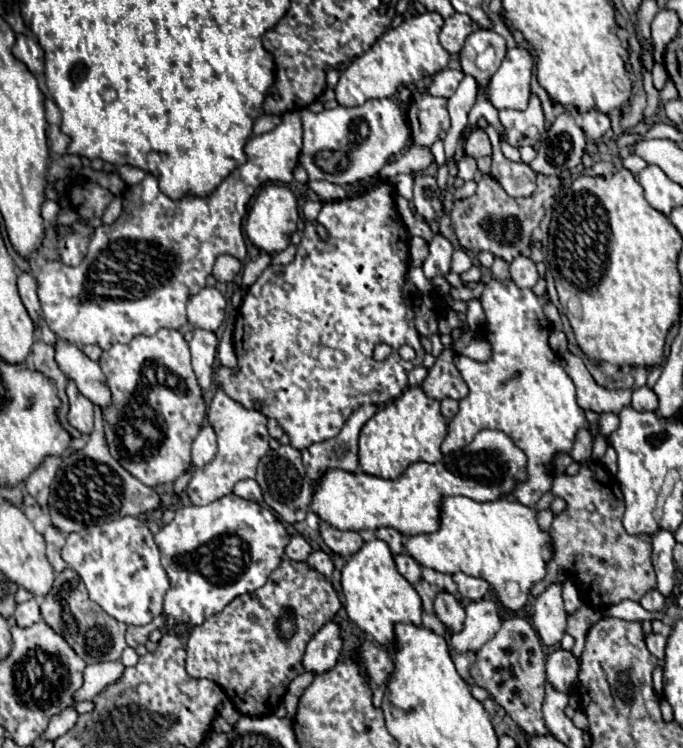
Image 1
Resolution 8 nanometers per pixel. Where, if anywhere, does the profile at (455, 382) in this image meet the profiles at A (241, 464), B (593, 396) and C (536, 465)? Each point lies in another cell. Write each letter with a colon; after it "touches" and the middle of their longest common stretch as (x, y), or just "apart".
A: apart
B: apart
C: touches (461, 377)

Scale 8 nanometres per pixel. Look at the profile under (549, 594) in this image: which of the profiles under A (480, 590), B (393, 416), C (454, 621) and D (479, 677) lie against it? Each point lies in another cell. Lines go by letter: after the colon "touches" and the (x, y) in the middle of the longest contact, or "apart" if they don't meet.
A: apart
B: apart
C: apart
D: touches (535, 630)

